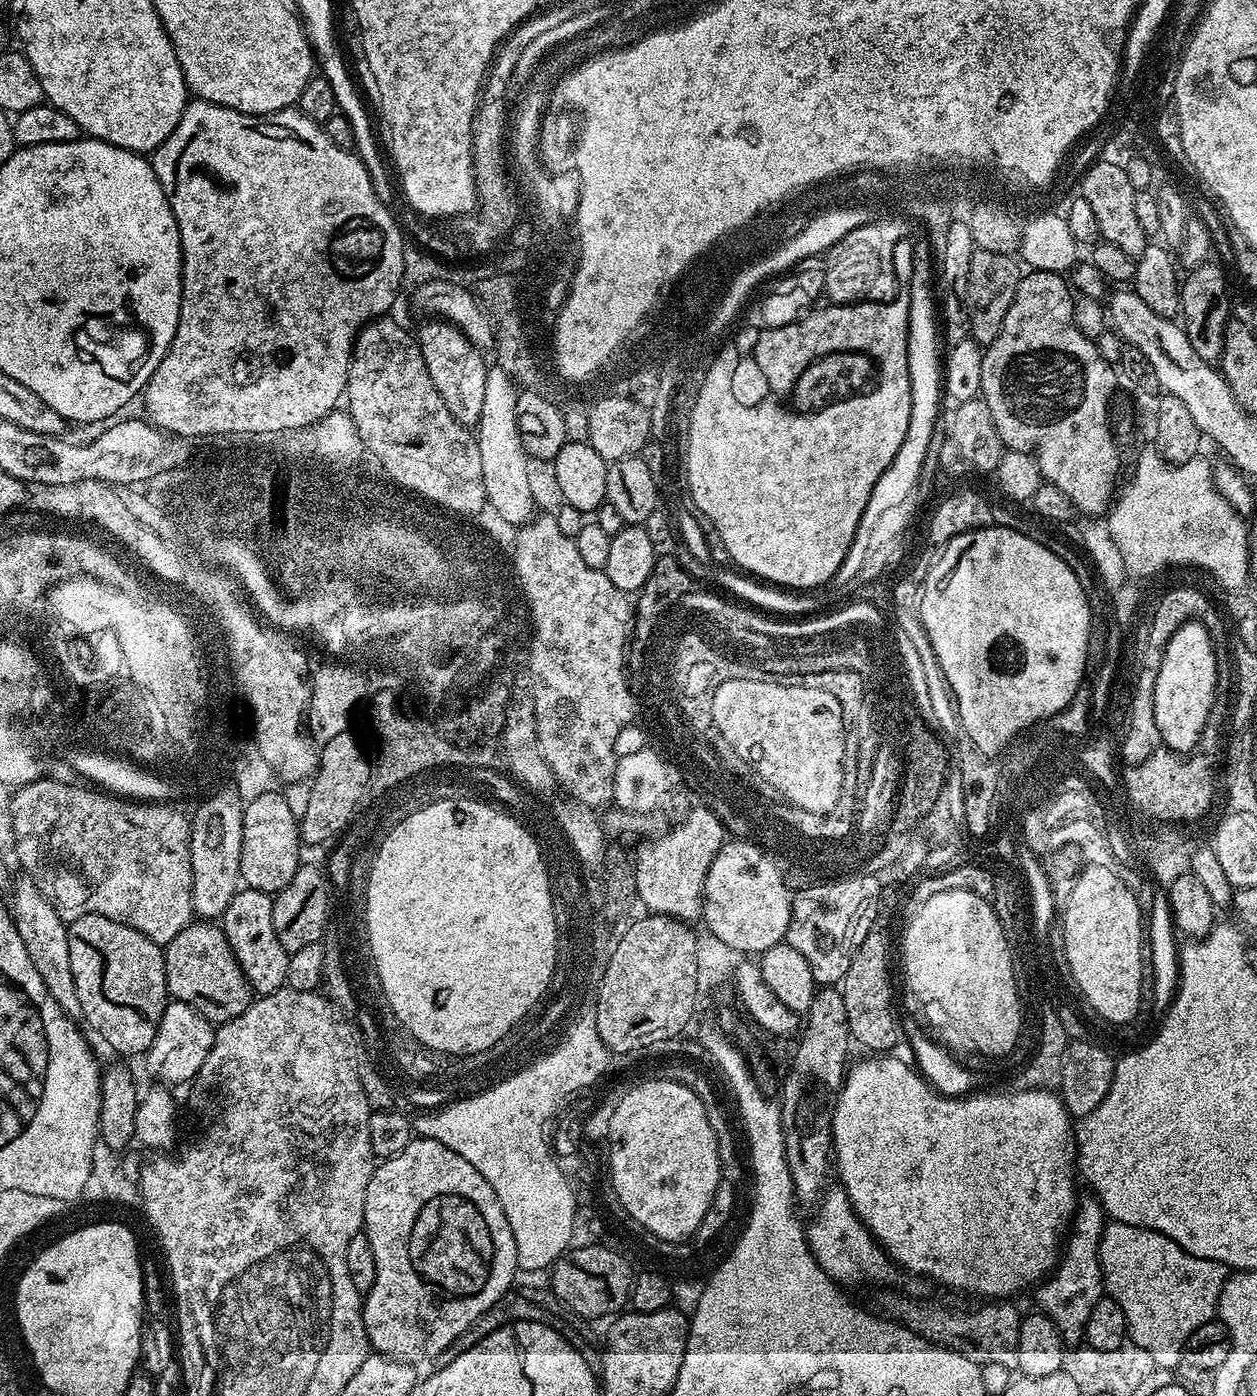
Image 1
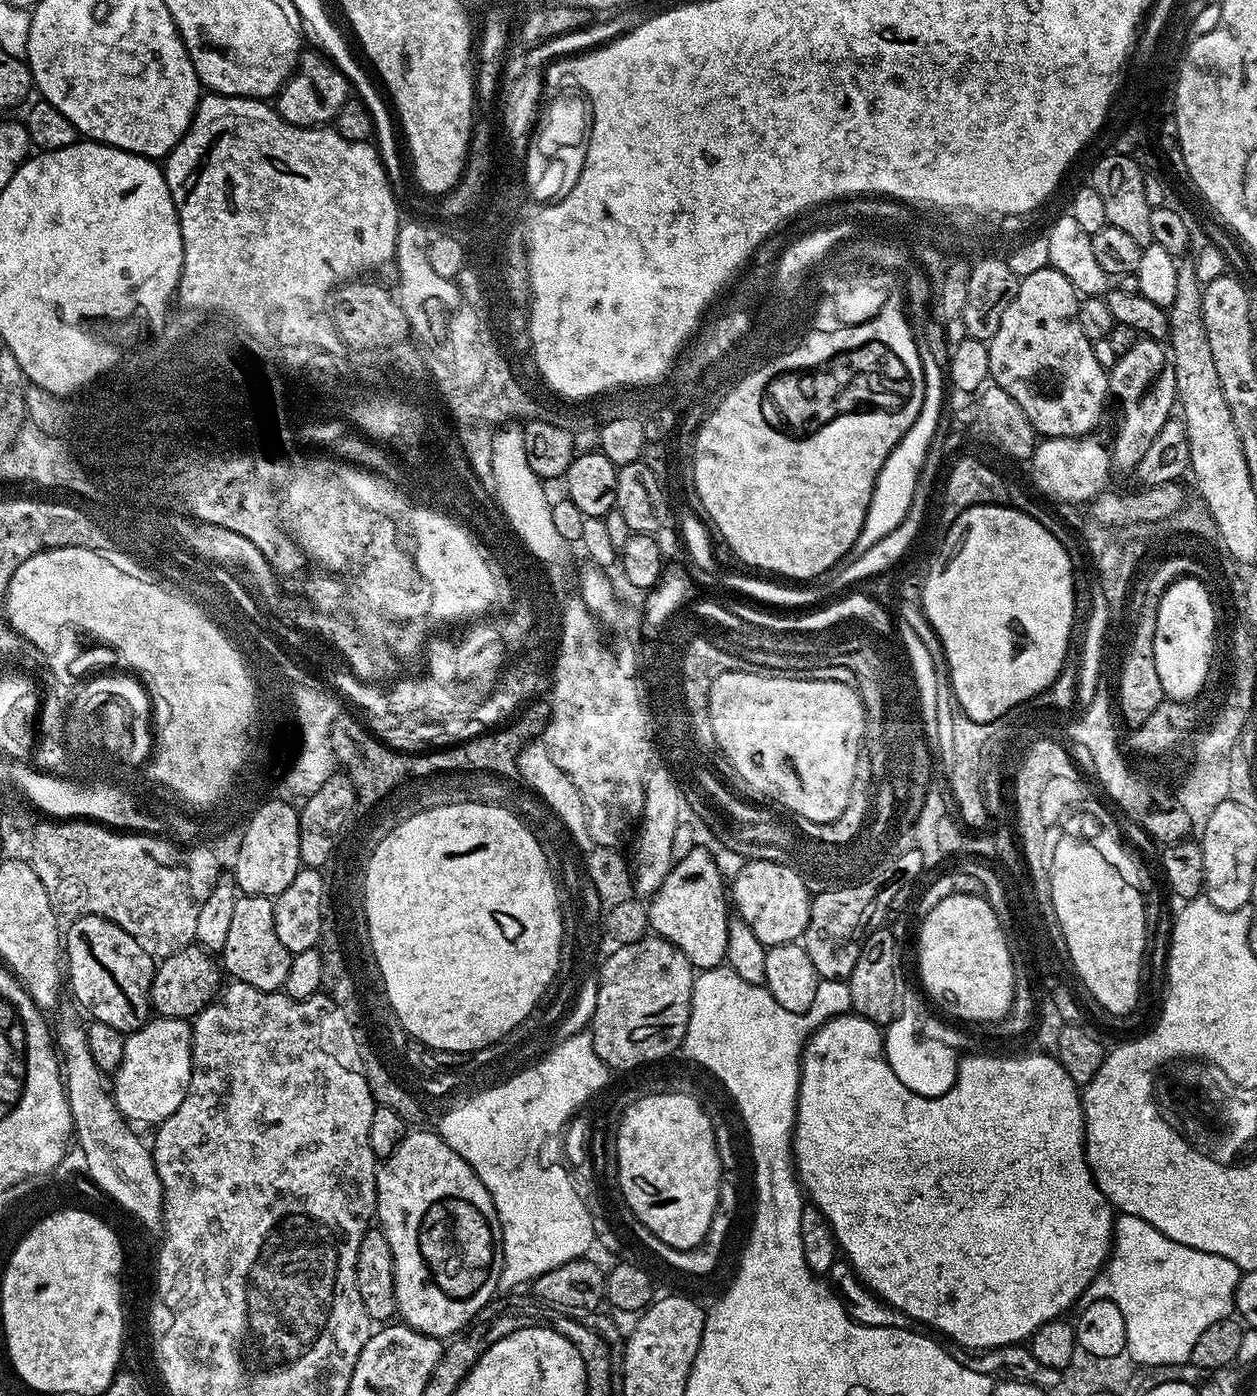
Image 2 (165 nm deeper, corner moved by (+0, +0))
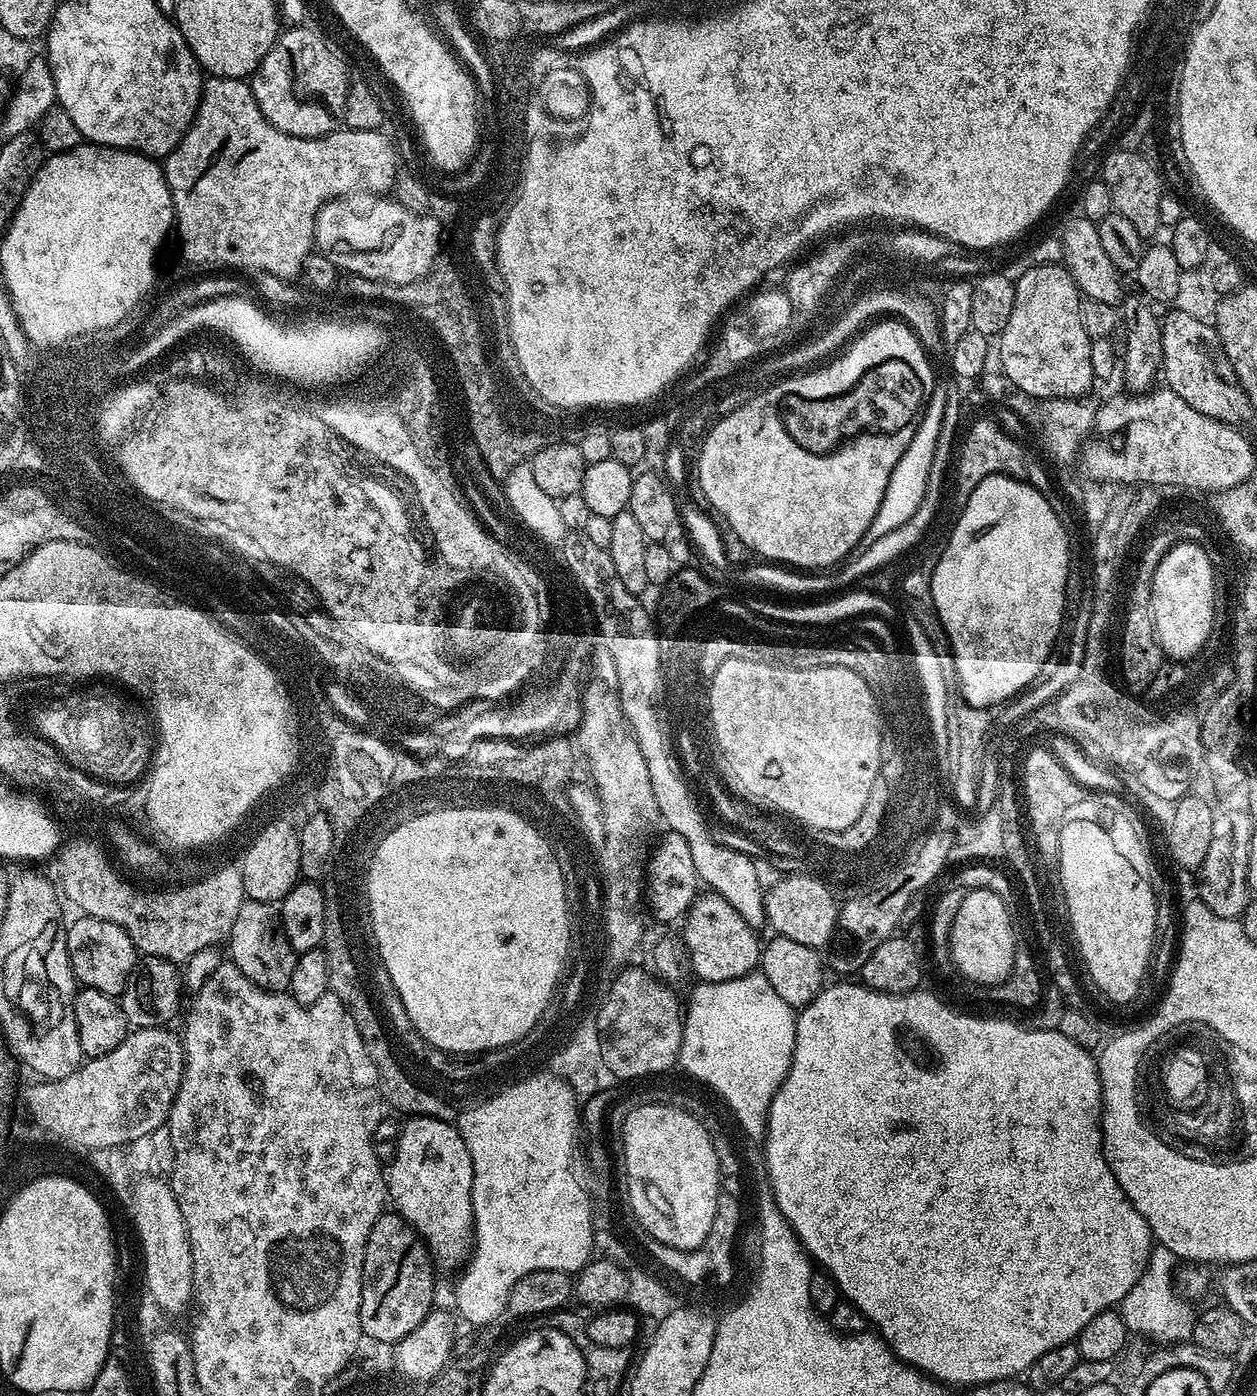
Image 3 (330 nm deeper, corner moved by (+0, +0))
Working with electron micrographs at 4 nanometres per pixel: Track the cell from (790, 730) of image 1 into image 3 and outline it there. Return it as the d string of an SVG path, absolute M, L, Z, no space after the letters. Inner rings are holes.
M734 657L723 661L718 666L709 686L709 710L708 719L710 729L716 738L716 746L719 749L719 759L722 764L728 767L728 772L732 775L734 783L740 787L739 795L752 800L757 800L760 804L765 804L768 808L773 808L776 812L785 812L788 816L793 816L797 825L805 828L817 828L822 831L842 831L846 830L859 815L862 814L867 802L867 795L874 783L874 778L880 773L880 746L882 715L875 708L874 696L870 686L867 685L864 676L859 676L851 668L839 668L838 666L822 666L818 669L792 669L784 671L784 667L775 667L765 662L746 661L745 658Z

